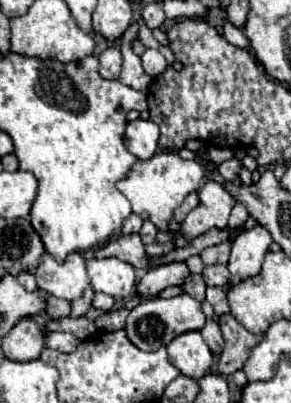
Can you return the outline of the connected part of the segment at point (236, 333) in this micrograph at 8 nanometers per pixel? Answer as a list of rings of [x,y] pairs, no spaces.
[[[232,314],[220,316],[218,324],[220,324],[224,340],[226,340],[224,352],[220,354],[220,360],[218,360],[218,372],[234,374],[236,370],[242,370],[252,348],[262,342],[262,334],[248,332]]]

